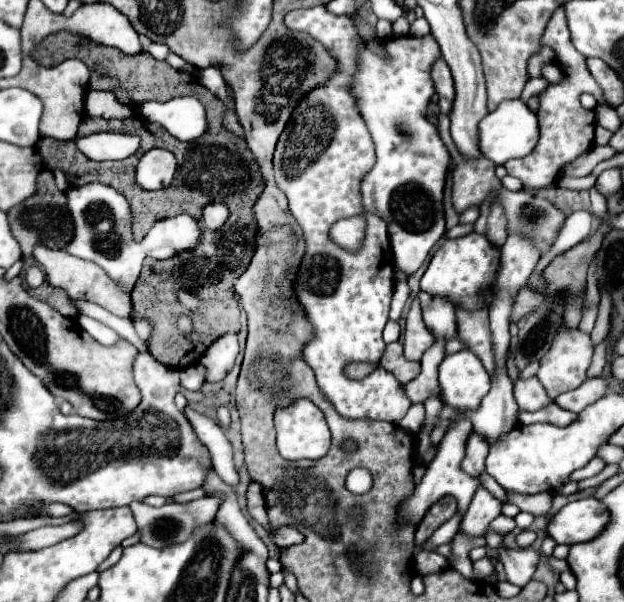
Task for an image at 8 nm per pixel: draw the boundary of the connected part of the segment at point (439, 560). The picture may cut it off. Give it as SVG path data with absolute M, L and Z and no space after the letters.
M420 550L414 553L414 567L419 575L425 576L447 569L448 561L436 551Z

